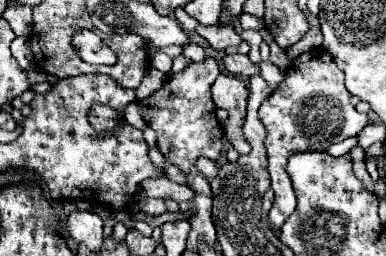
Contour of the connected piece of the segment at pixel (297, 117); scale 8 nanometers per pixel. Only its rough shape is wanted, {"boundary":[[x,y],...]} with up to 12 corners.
{"boundary":[[324,48],[292,60],[262,102],[270,210],[296,210],[294,152],[326,150],[370,120]]}

